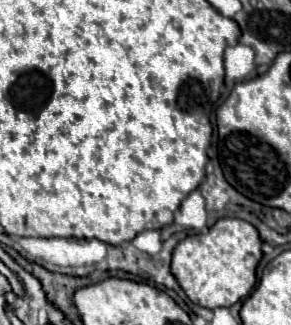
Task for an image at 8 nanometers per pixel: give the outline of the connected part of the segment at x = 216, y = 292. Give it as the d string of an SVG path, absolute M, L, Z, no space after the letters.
M218 219L206 235L188 235L172 251L170 271L178 279L188 299L206 309L230 307L246 297L256 283L256 265L262 259L262 239L258 231L242 219Z

